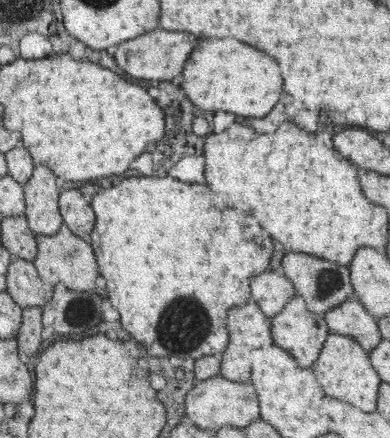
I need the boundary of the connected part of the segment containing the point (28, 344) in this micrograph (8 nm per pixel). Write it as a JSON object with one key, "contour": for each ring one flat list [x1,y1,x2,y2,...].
{"contour":[[40,306,22,308,21,328,17,332,17,353,21,362,30,365,30,361,41,348,41,330,43,330,43,309]]}

